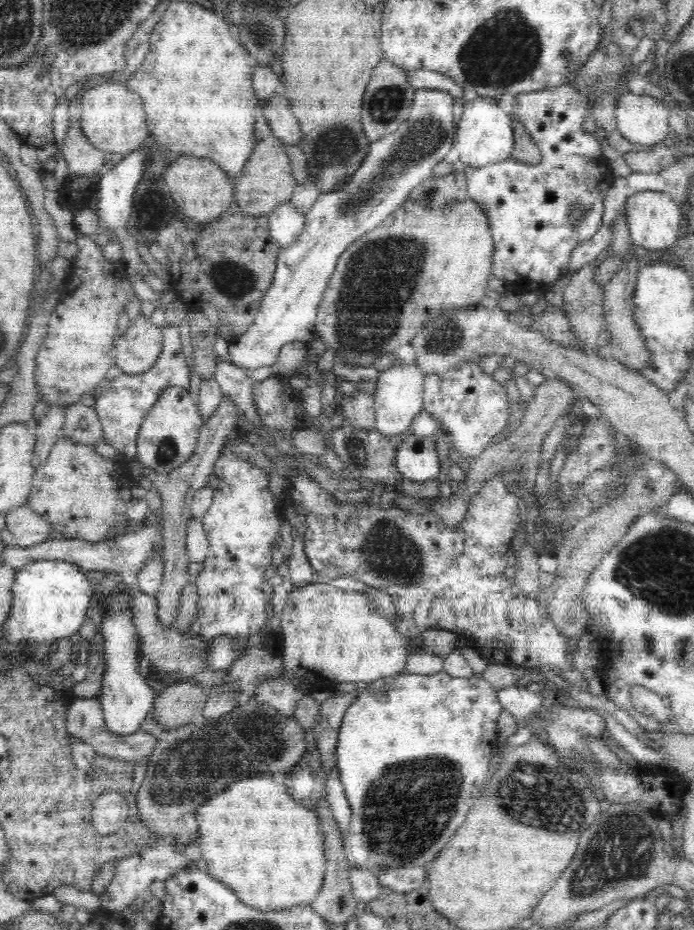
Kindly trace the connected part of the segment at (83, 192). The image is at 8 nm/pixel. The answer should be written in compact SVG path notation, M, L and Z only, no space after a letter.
M102 173L92 174L92 176L73 176L70 175L65 187L58 192L58 200L62 205L72 210L80 210L91 205L94 198L94 192L97 190L97 184Z

